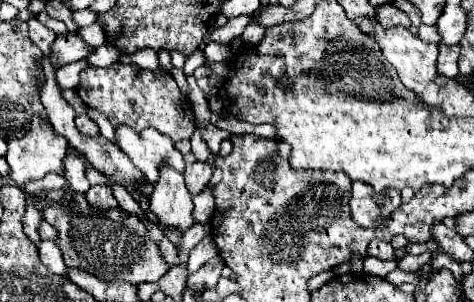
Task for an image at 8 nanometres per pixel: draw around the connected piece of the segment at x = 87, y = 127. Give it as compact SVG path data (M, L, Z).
M86 114L76 116L76 118L74 118L74 124L76 124L78 132L80 132L80 134L84 134L84 136L98 136L98 134L100 134L100 132L98 132L96 122L94 122L94 120L90 120Z

